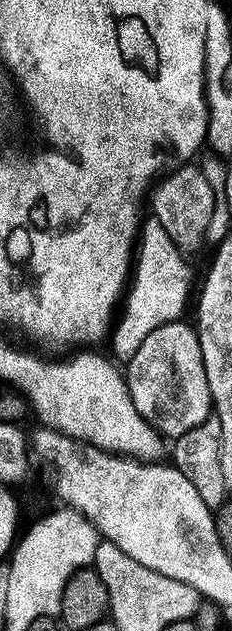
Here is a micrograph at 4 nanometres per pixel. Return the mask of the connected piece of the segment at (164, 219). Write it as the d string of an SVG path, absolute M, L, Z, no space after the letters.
M186 163L175 169L178 169L175 173L167 172L157 182L156 188L149 194L148 205L154 208L153 220L159 221L164 231L168 231L174 246L183 254L190 255L193 249L201 247L210 229L210 220L214 217L214 185L194 163Z

